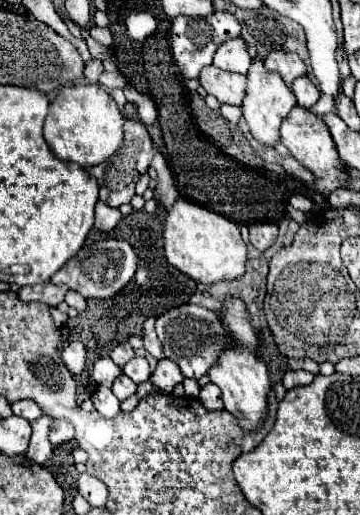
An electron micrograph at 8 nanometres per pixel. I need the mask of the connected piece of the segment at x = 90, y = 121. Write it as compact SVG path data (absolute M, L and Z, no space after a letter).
M70 85L64 87L54 103L48 107L44 121L44 139L58 159L78 163L80 167L92 167L108 161L112 153L122 145L124 117L118 111L116 101L100 89L100 85Z

